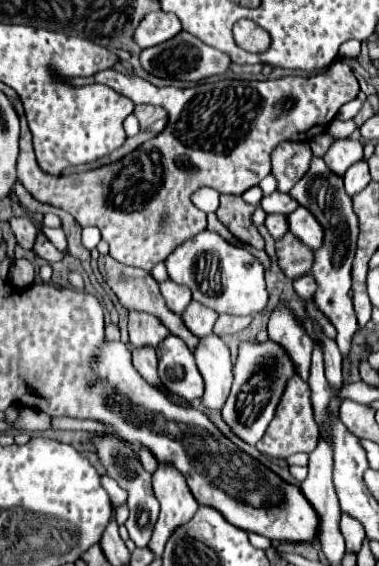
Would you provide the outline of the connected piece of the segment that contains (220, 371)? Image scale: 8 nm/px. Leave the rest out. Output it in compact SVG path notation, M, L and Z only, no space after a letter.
M213 333L199 339L199 347L193 351L193 355L205 379L203 403L205 407L219 411L233 383L233 363L229 357L229 347L221 337Z

